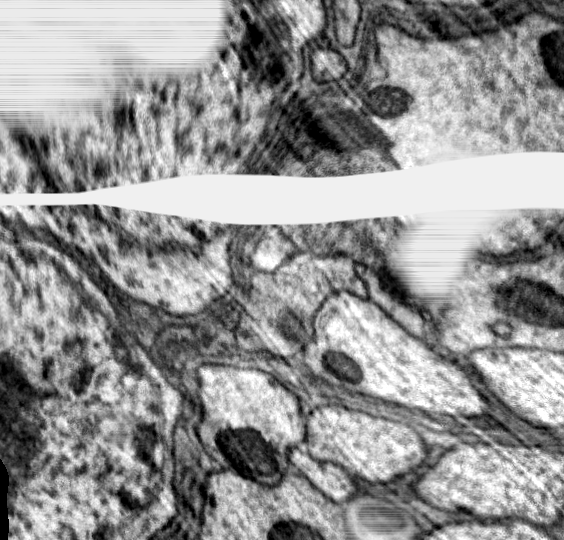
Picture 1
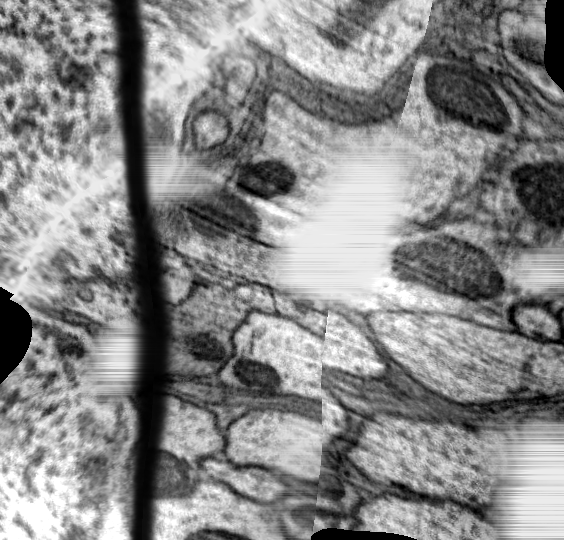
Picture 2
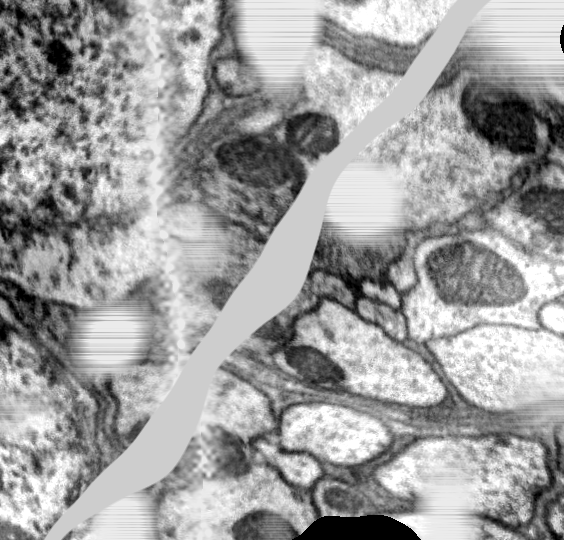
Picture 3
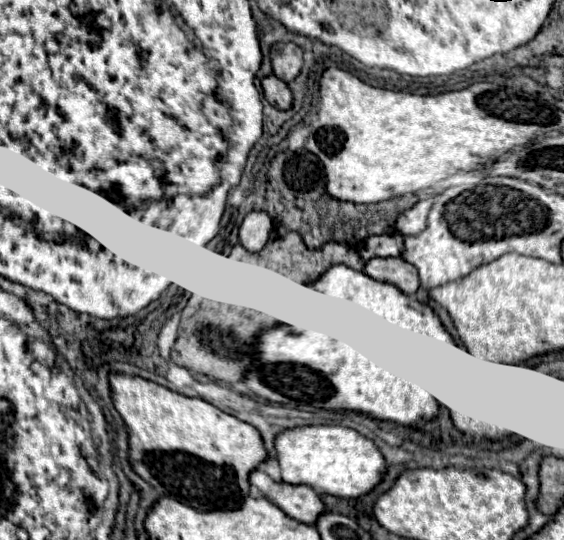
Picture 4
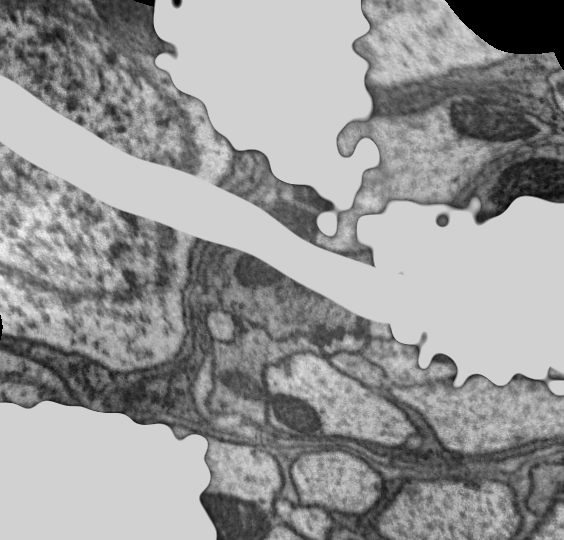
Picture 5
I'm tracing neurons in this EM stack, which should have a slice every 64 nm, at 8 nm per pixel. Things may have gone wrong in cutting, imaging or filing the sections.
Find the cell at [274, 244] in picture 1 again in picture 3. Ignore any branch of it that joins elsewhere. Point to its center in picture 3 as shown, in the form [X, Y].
[185, 221]

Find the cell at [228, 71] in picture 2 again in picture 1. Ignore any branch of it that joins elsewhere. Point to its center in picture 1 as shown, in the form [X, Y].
[346, 9]

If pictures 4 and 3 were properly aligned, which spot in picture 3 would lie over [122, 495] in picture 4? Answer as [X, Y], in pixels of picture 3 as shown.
[97, 465]

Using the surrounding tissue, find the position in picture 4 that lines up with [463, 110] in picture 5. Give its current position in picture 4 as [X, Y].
[480, 97]

